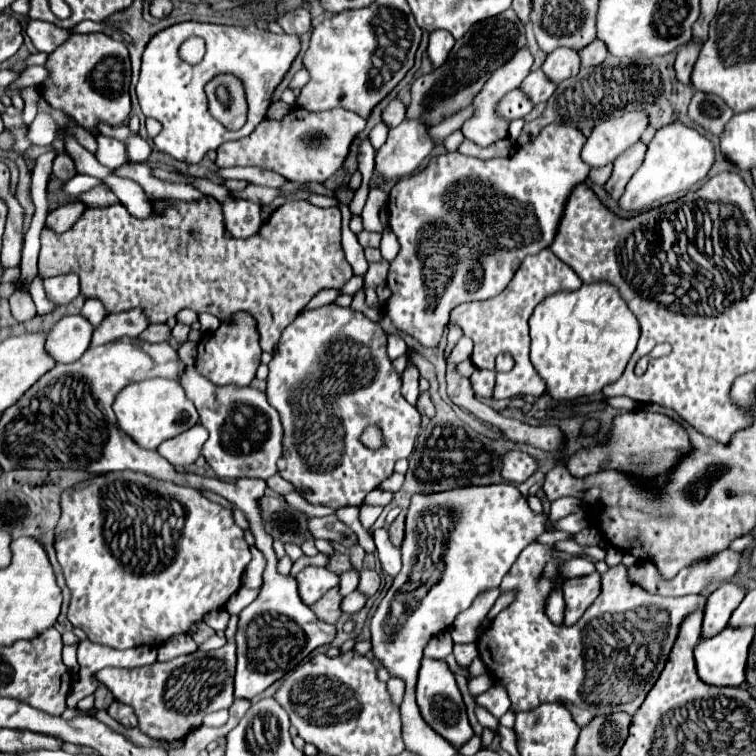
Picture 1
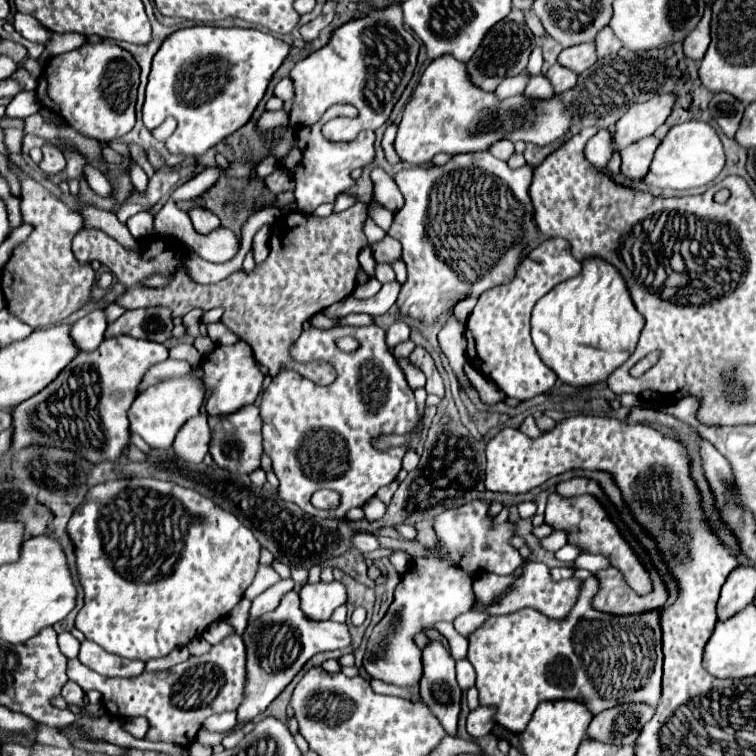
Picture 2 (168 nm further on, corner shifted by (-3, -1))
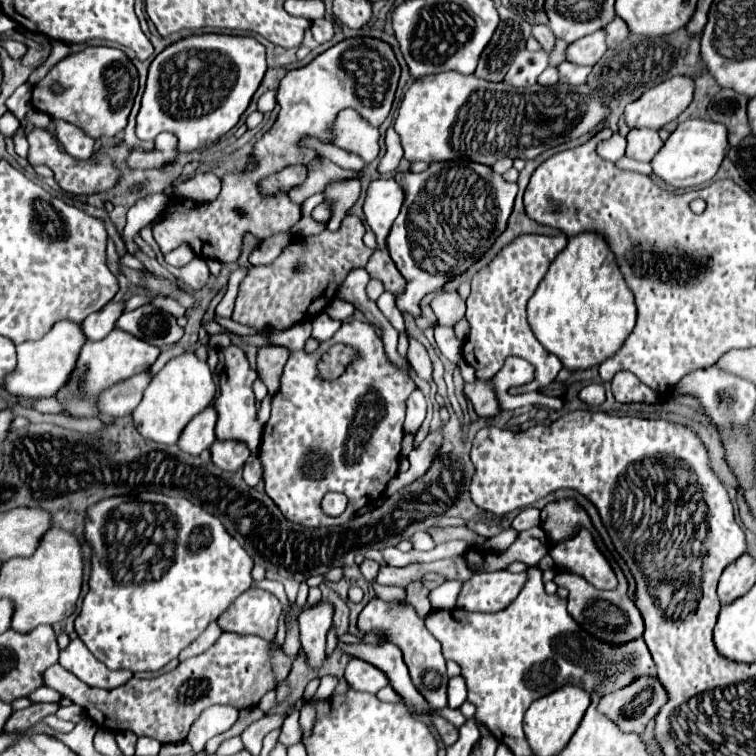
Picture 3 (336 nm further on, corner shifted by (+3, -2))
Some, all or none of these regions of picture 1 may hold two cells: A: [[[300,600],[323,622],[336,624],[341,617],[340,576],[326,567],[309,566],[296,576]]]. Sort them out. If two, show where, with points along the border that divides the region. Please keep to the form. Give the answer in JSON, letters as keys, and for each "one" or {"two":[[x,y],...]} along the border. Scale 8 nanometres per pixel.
{"A":{"two":[[337,587],[335,586],[330,589],[314,605],[310,606]]}}

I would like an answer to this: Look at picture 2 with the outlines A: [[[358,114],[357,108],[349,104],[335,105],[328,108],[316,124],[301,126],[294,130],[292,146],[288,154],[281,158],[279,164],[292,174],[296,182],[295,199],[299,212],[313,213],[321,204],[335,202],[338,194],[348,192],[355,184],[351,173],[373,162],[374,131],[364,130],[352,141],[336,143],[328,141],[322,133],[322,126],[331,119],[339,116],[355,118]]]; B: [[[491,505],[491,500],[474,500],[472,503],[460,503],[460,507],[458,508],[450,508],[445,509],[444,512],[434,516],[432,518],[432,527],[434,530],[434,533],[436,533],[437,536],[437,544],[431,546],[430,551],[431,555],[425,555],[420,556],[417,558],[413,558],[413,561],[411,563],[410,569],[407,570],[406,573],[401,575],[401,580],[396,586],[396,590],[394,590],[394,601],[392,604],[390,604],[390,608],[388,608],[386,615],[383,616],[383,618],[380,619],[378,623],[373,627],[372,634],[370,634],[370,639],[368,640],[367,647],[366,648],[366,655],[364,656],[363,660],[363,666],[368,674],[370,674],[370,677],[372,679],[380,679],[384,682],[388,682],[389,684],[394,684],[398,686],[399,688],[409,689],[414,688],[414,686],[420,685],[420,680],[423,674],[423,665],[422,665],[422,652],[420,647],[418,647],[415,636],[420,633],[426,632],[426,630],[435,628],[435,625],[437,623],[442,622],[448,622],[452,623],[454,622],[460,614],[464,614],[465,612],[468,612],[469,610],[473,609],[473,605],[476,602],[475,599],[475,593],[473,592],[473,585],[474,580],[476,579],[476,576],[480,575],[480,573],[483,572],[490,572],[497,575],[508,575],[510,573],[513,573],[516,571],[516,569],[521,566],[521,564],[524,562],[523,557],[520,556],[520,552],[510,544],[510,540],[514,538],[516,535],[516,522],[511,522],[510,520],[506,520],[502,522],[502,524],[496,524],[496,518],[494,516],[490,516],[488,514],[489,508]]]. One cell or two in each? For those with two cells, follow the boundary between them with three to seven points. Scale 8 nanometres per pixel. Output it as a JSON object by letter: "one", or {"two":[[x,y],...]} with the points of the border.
{"A":"one","B":"one"}

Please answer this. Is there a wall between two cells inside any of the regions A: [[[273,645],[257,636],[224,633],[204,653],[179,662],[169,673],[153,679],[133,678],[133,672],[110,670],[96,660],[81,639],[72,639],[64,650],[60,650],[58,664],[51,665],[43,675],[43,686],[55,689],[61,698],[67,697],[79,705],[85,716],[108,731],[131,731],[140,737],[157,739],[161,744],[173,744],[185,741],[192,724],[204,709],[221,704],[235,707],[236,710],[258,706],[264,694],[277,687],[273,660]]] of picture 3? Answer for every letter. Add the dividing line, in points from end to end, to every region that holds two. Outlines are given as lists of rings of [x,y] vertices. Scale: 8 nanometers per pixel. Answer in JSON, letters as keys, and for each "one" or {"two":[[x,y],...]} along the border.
{"A":{"two":[[58,664],[72,672],[89,686],[115,687],[132,678]]}}

